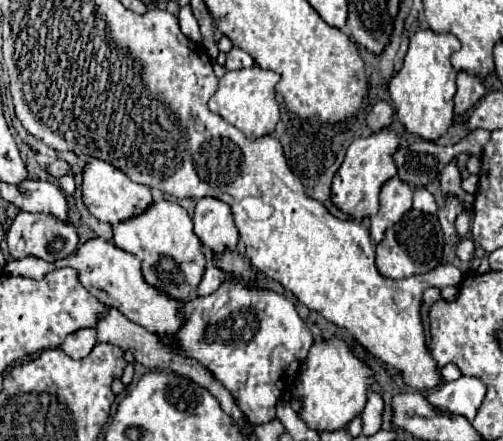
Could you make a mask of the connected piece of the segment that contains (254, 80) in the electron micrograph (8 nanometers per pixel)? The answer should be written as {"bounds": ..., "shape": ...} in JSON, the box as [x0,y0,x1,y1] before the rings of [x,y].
{"bounds":[208,66,280,140],"shape":[[[260,66],[226,72],[226,76],[220,78],[218,92],[210,98],[208,108],[214,114],[222,116],[232,126],[236,126],[238,130],[242,130],[244,136],[250,140],[272,134],[280,120],[280,108],[278,108],[276,92],[274,92],[274,86],[278,80],[280,80],[280,76],[276,72],[262,70]]]}

